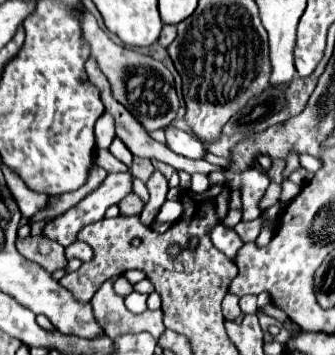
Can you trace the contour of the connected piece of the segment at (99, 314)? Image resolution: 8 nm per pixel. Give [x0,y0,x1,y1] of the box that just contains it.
[91,277,119,339]

